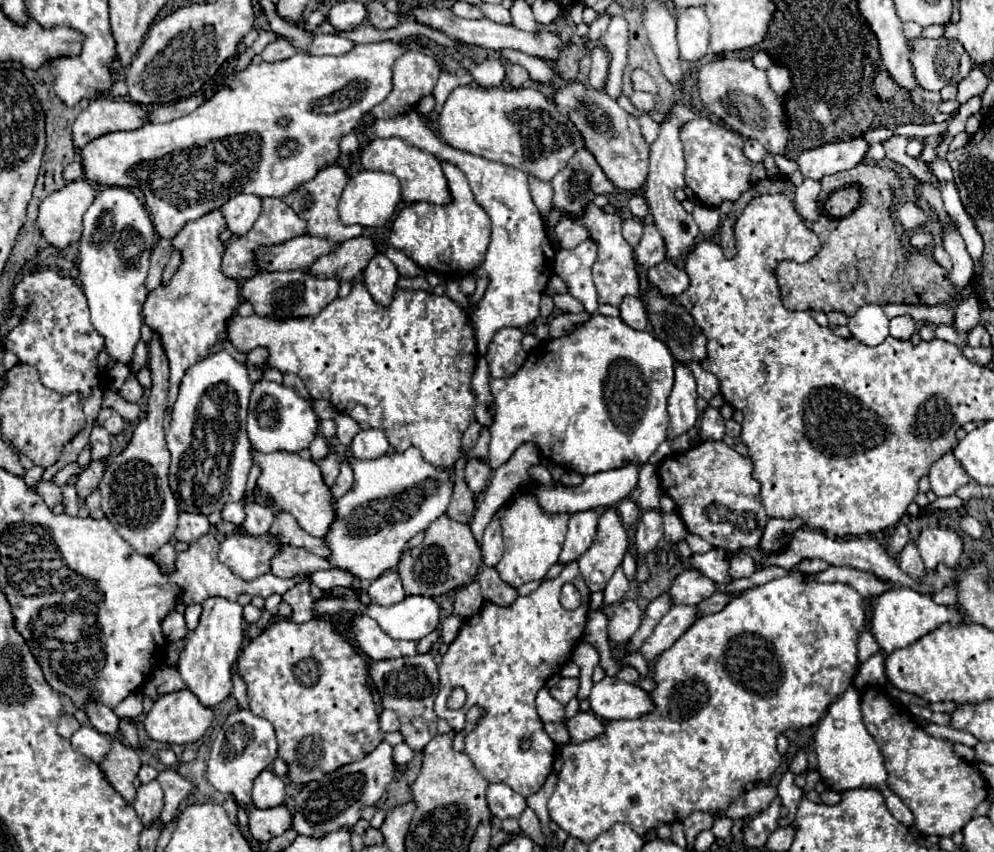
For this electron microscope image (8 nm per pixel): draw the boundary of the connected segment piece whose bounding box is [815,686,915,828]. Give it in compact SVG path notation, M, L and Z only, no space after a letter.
M855 686L847 688L847 692L829 706L827 714L819 722L819 728L815 732L815 752L817 752L817 762L819 762L819 774L821 774L825 788L843 792L843 790L851 790L859 786L875 786L883 792L889 812L907 828L915 826L911 810L885 786L887 772L883 766L883 756L875 740L869 736L867 728L863 726L861 692Z

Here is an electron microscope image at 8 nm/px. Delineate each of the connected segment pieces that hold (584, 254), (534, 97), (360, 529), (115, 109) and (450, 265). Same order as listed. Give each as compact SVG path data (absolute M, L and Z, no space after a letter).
M591 238L571 250L561 248L555 256L555 274L563 278L563 282L569 288L569 294L581 300L589 314L593 314L599 306L595 286L591 280L591 266L595 262L595 256L597 244Z
M457 86L439 112L439 134L457 150L515 166L543 182L549 182L575 150L583 148L583 138L571 120L533 88Z
M411 446L405 452L383 454L375 460L349 460L355 472L353 488L335 500L335 522L325 538L331 548L329 562L353 572L357 578L375 580L399 564L403 546L447 512L453 494L453 474L427 464Z
M99 98L83 110L73 124L73 142L83 148L89 140L117 130L135 130L147 124L147 106L123 98Z
M443 162L443 172L449 182L453 202L449 206L433 206L427 202L407 204L393 222L389 242L393 248L409 256L417 266L437 272L445 282L449 282L473 274L479 264L483 264L491 236L491 222L487 212L475 202L465 174L449 162Z

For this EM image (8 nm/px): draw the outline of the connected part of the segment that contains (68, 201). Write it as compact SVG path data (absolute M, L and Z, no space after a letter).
M75 180L65 184L65 188L61 188L59 192L53 192L51 196L47 196L37 212L37 228L41 230L41 236L45 238L45 242L53 248L67 248L71 242L77 242L81 238L81 220L85 210L91 206L91 202L95 200L95 188L87 182L87 180Z

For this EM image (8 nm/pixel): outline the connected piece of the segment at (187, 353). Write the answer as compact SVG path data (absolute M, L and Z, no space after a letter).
M213 210L199 220L187 222L183 230L171 240L173 248L181 250L183 264L167 284L151 290L143 304L143 322L153 332L159 332L159 338L163 340L163 350L171 366L167 408L175 404L179 382L185 370L211 354L213 346L223 338L227 330L227 320L235 314L239 306L241 294L237 280L223 276L221 270L221 256L225 252L225 246L219 240L219 232L223 228L225 220L221 216L221 210Z

